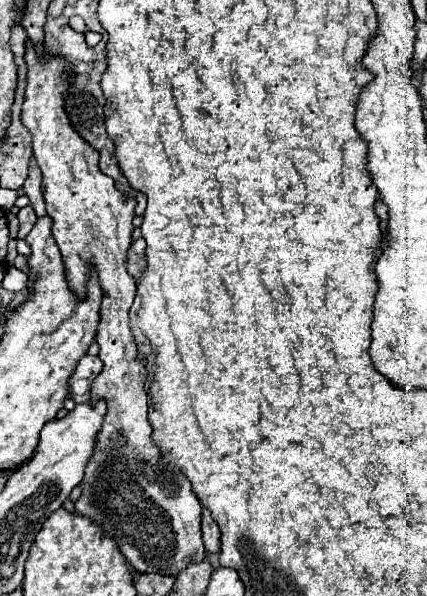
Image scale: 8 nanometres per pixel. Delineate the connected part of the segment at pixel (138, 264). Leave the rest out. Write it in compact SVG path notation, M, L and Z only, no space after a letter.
M137 238L131 248L129 248L129 260L127 260L127 270L133 274L133 278L139 282L143 278L143 268L147 266L147 256L145 256L145 238Z

